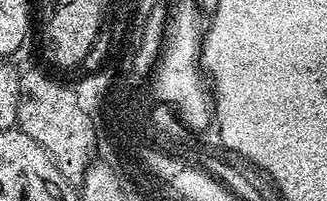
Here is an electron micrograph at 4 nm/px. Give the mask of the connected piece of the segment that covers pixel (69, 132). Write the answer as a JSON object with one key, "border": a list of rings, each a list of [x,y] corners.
{"border":[[[22,71],[18,77],[18,121],[17,130],[22,131],[28,137],[32,137],[32,141],[36,141],[36,145],[40,145],[44,149],[44,153],[48,153],[48,157],[52,157],[52,161],[56,165],[56,169],[60,169],[60,173],[66,180],[75,185],[81,185],[84,181],[84,169],[86,168],[86,159],[89,159],[91,146],[91,124],[87,123],[86,115],[79,110],[78,102],[75,98],[75,88],[73,86],[65,87],[62,83],[57,83],[54,79],[49,79],[42,71]]]}

